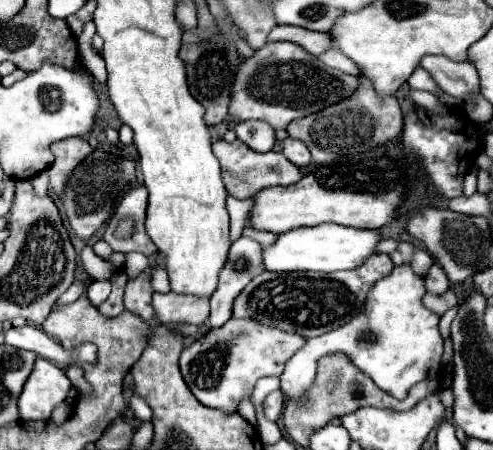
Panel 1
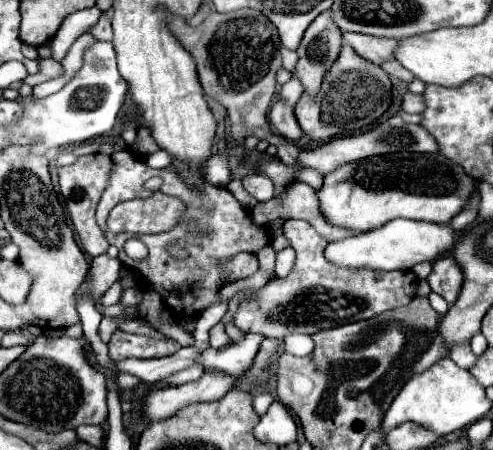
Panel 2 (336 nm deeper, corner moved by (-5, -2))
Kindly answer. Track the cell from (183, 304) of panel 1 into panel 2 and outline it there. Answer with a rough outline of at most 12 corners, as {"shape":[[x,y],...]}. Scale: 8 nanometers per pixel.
{"shape":[[286,220],[286,278],[246,288],[234,326],[278,340],[414,298],[410,270],[338,270],[328,240]]}

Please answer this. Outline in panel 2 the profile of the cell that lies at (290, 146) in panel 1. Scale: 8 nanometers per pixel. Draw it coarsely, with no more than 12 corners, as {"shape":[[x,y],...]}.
{"shape":[[280,100],[270,110],[270,122],[288,142],[298,142],[302,130],[292,108]]}

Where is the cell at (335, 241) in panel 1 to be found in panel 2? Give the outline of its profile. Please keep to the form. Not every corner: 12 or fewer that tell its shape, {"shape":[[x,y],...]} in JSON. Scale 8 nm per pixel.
{"shape":[[390,220],[324,250],[340,268],[410,270],[448,252],[446,224]]}

